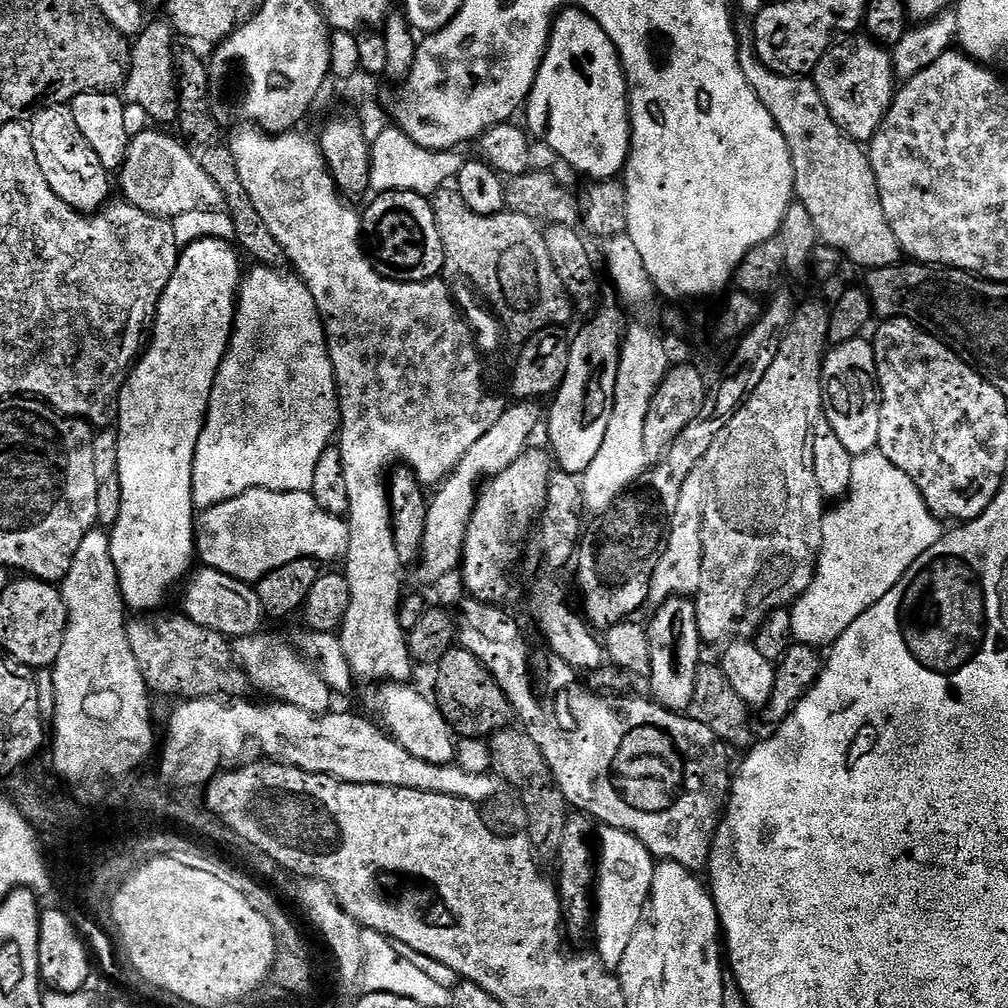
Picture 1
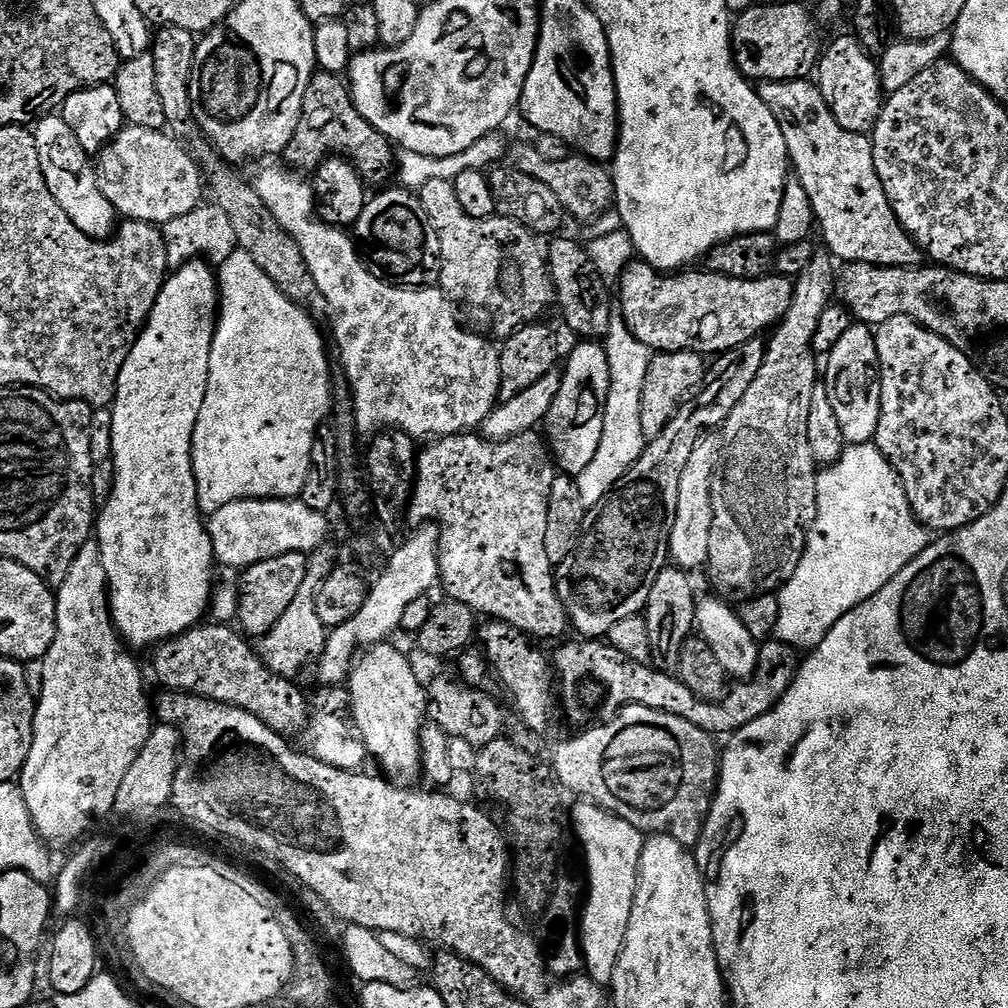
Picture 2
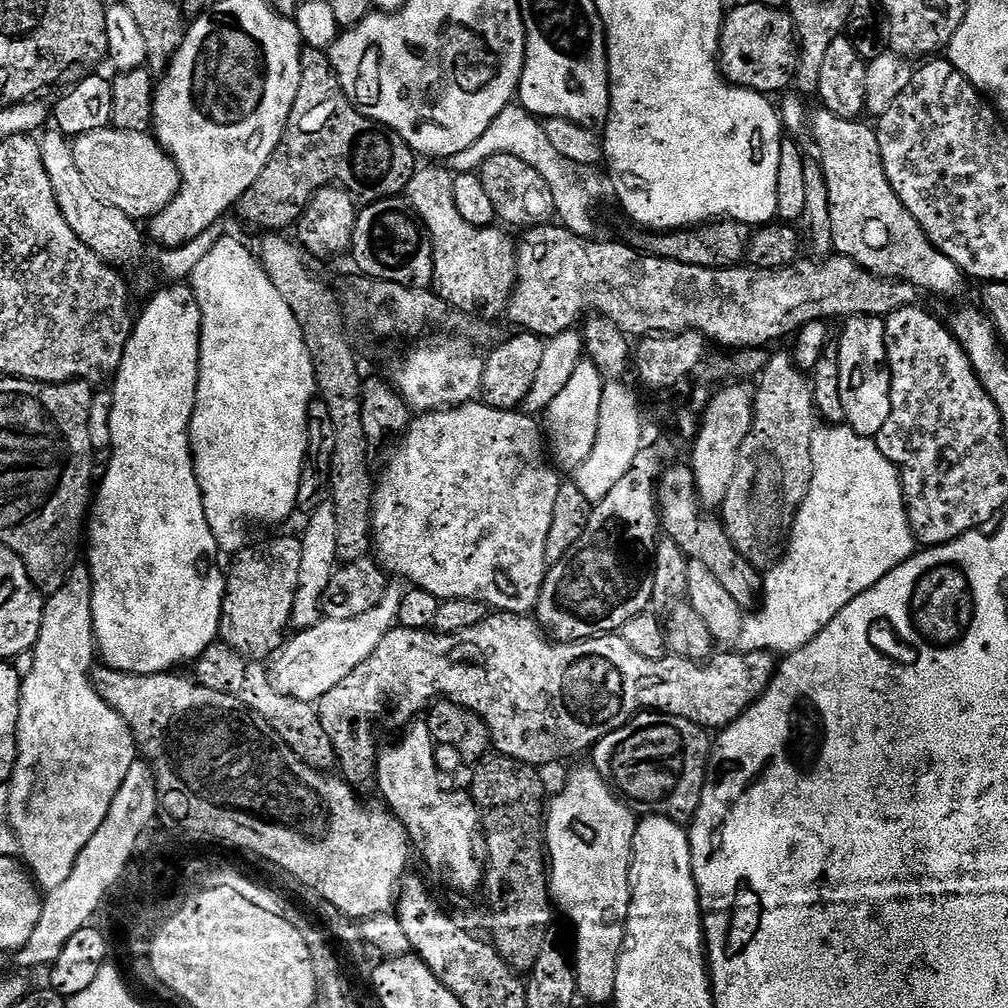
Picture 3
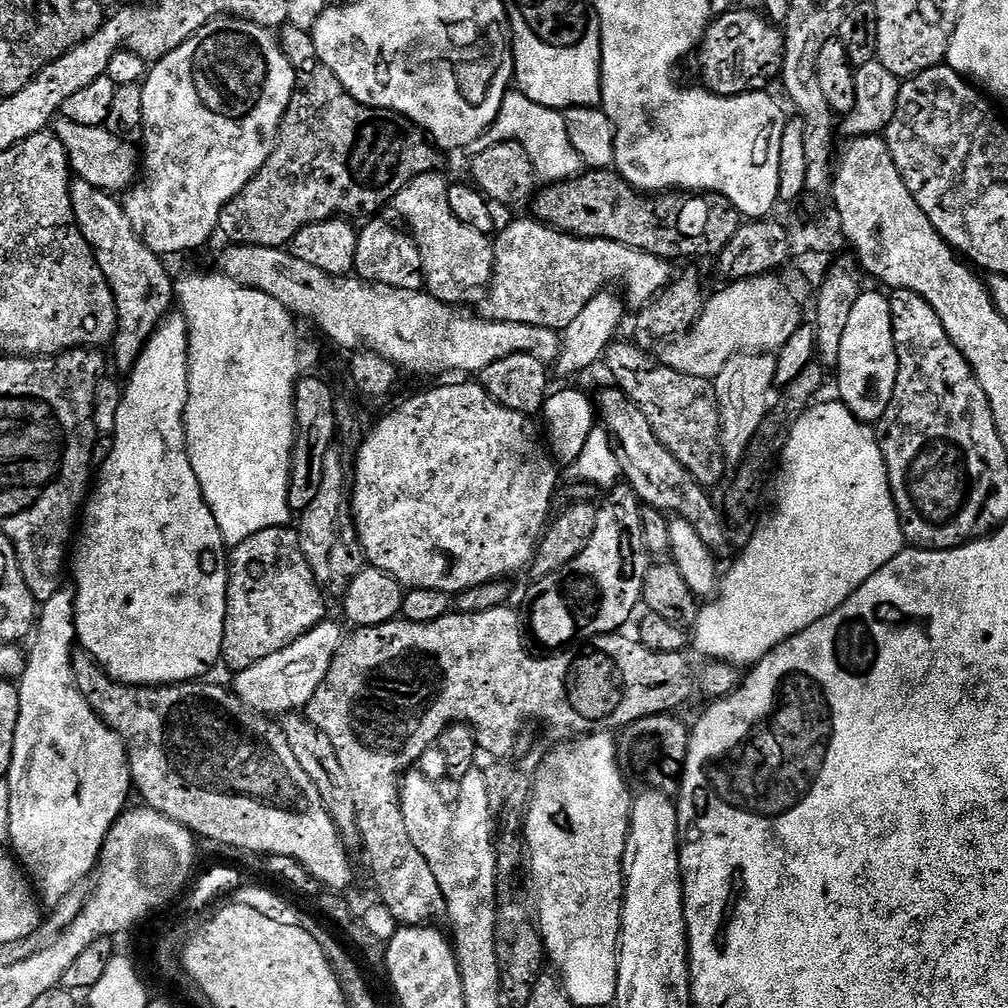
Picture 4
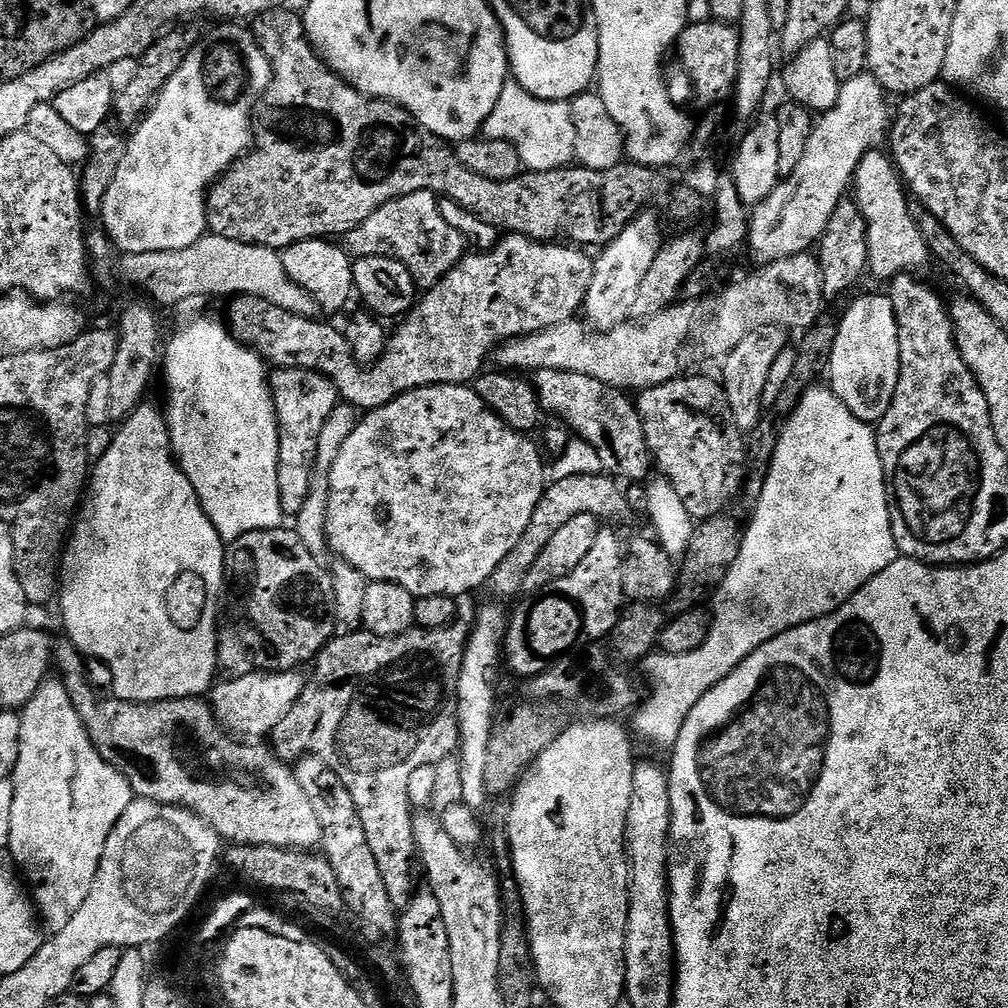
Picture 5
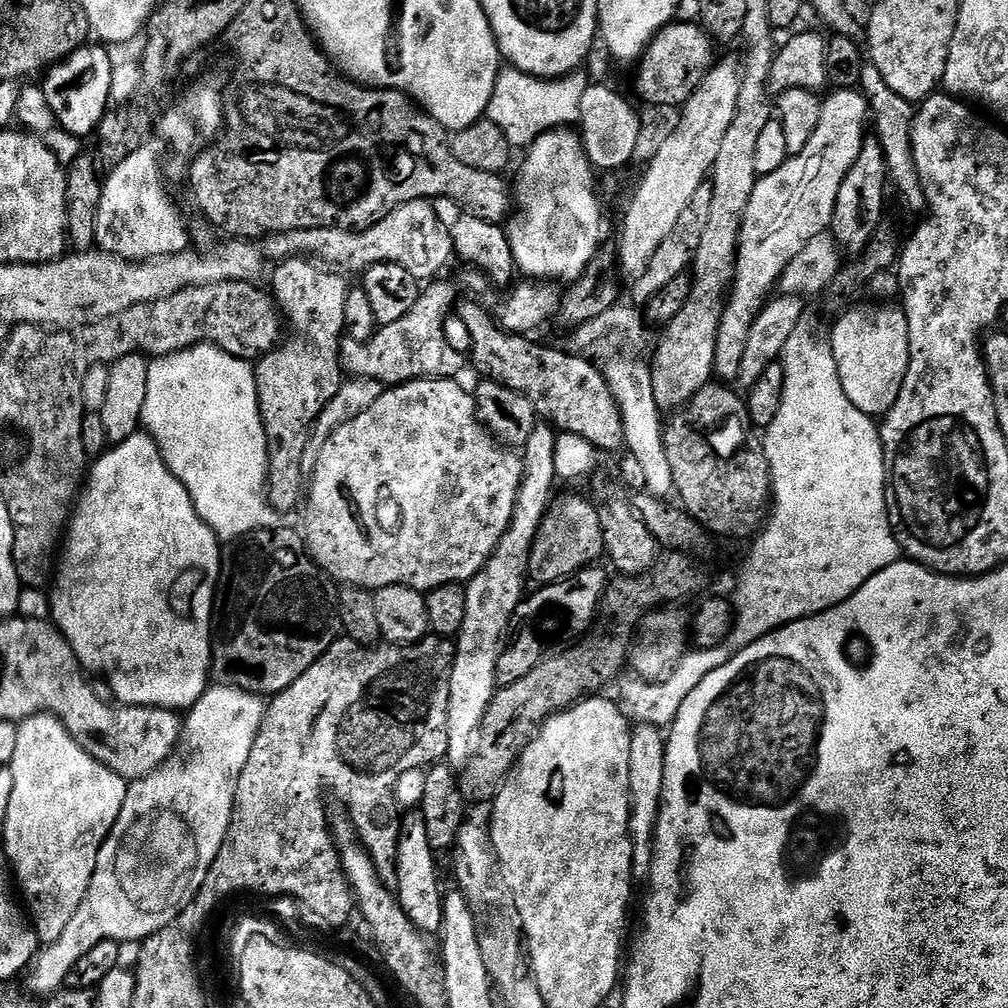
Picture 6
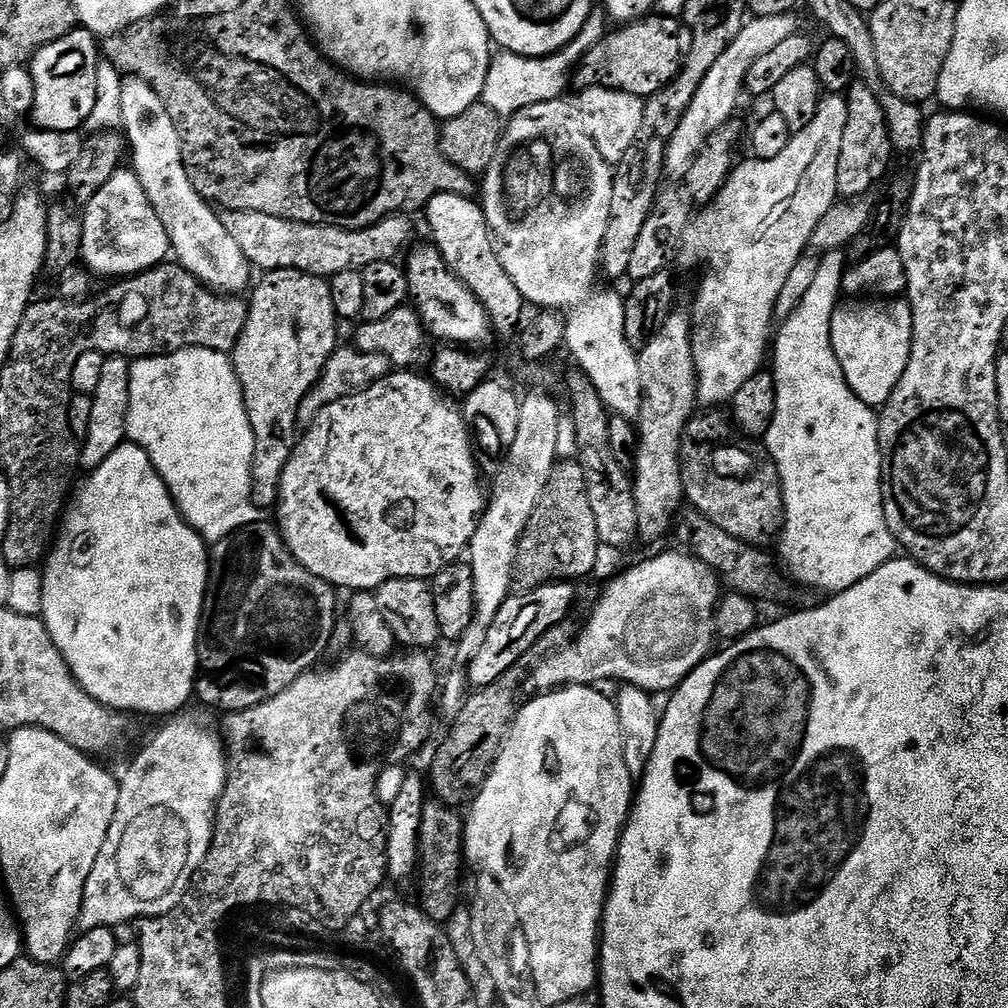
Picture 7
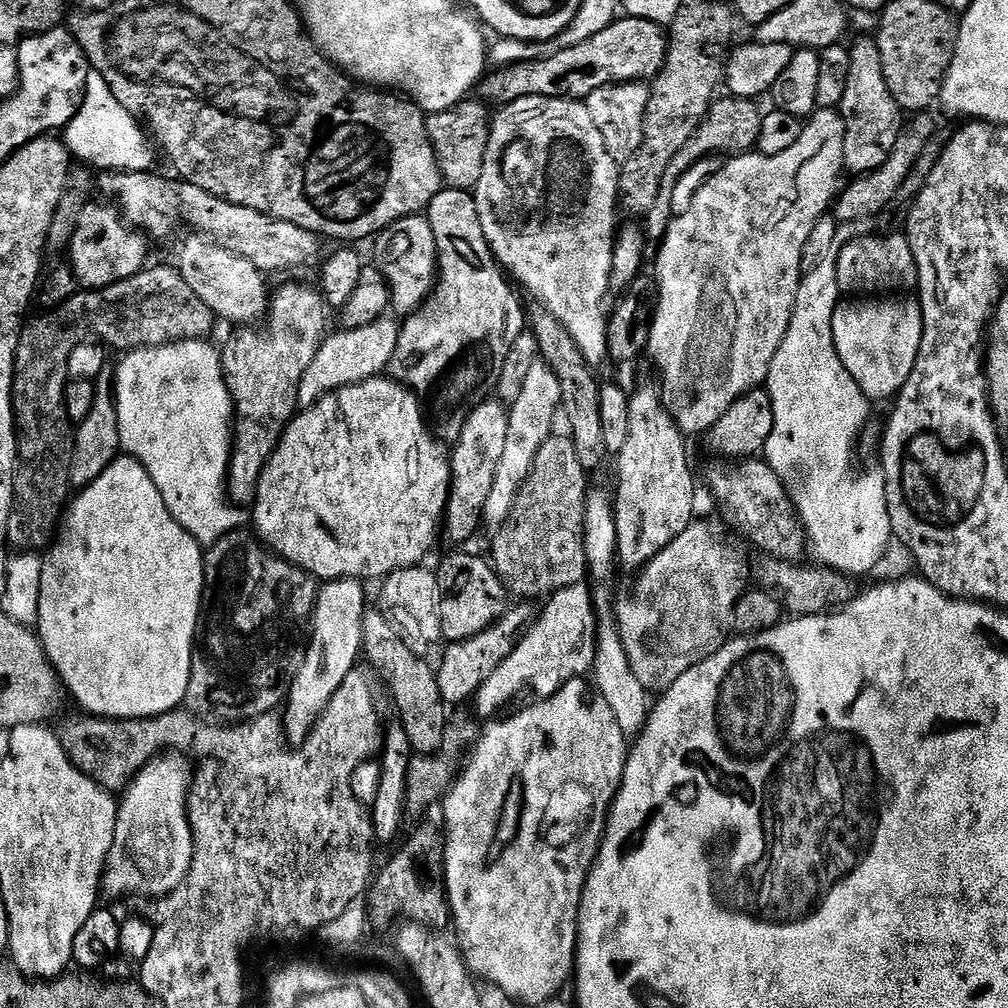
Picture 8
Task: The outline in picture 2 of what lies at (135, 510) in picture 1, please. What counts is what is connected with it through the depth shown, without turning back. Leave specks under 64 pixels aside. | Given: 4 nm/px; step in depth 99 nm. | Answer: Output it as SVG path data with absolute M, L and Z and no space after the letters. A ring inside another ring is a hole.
M197 258L175 269L164 281L162 290L154 302L154 310L144 323L144 331L136 339L136 345L130 350L126 362L122 366L122 374L118 374L118 386L116 398L110 405L112 414L112 463L116 470L116 480L112 483L112 495L99 509L94 525L94 540L102 550L102 562L106 566L108 578L108 595L112 605L112 621L116 623L116 630L120 639L129 649L148 648L159 646L166 640L172 640L175 636L181 636L195 628L205 619L209 611L214 583L212 584L212 564L214 565L214 553L212 539L208 537L205 517L200 510L198 494L196 493L196 479L192 469L192 439L194 438L194 426L198 422L198 414L202 414L202 402L206 402L206 386L210 378L210 352L216 334L216 322L220 311L220 286L217 273L208 264L203 264L203 259Z

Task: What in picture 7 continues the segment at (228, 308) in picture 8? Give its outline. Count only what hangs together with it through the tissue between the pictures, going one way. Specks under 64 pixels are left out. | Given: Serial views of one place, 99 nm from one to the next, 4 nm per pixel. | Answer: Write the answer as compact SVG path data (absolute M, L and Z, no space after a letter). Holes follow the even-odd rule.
M137 76L122 79L121 90L122 126L127 147L130 149L130 168L135 172L138 182L142 182L142 190L146 190L146 198L154 206L162 226L166 226L168 242L174 253L175 263L185 268L190 274L194 274L194 278L198 278L217 294L247 293L253 283L254 268L248 262L246 255L242 254L241 247L234 242L233 236L223 226L217 209L200 197L198 190L194 190L194 182L190 182L182 158L180 131L174 118L170 118L170 110L166 110L162 98L158 98L156 91Z

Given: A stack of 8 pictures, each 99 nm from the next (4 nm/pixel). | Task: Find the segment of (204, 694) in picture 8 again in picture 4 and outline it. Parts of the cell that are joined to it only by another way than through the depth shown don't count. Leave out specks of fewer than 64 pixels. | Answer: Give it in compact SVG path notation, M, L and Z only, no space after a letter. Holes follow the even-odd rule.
M295 527L262 530L246 538L246 542L235 545L228 556L228 613L220 651L223 663L241 672L262 662L262 658L270 658L270 654L280 652L285 644L297 636L305 636L314 626L325 623L323 595L321 583L302 554L300 534Z

